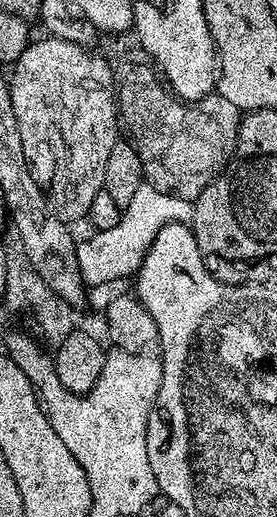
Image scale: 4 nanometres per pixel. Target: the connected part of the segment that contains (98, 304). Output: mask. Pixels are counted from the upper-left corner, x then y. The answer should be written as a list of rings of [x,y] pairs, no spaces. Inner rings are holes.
[[[144,183],[140,191],[136,191],[136,196],[128,207],[121,210],[121,217],[116,227],[111,230],[95,232],[94,237],[87,241],[79,240],[77,250],[80,265],[80,275],[83,276],[88,289],[88,305],[98,311],[104,311],[116,295],[127,292],[128,286],[122,277],[133,278],[138,269],[142,266],[142,261],[153,244],[158,232],[165,225],[171,225],[173,221],[186,223],[191,220],[191,202],[173,197],[158,190],[158,186],[153,183]]]

